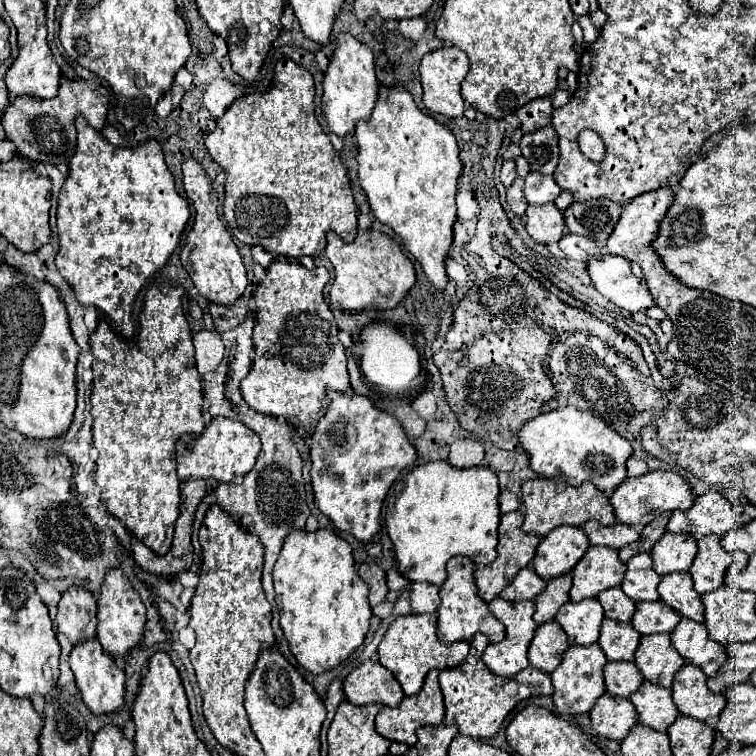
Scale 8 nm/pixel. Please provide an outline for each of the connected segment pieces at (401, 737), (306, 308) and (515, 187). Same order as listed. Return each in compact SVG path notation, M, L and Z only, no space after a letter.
M431 670L427 674L425 684L423 684L423 688L421 688L419 694L405 696L399 706L395 706L395 708L385 706L383 712L377 714L375 726L377 726L377 732L383 738L393 740L393 742L403 742L407 746L415 746L417 744L417 736L415 736L417 728L423 728L423 726L441 726L443 724L445 706L443 706L443 696L441 696L441 688L439 688L437 676L439 676L439 670Z
M275 260L267 268L265 278L259 282L255 290L255 304L257 304L255 328L253 328L255 360L253 360L251 372L245 376L245 380L241 380L241 394L243 394L243 400L249 404L249 408L275 418L283 416L287 422L293 424L293 428L305 440L309 440L309 436L315 430L327 392L351 390L345 348L337 340L339 330L333 318L333 312L323 300L323 288L327 282L329 282L329 272L325 268L307 270L301 264L281 262L281 260Z
M517 178L511 188L507 188L507 202L511 206L511 210L521 218L525 216L525 210L527 210L527 202L523 198L523 178Z

